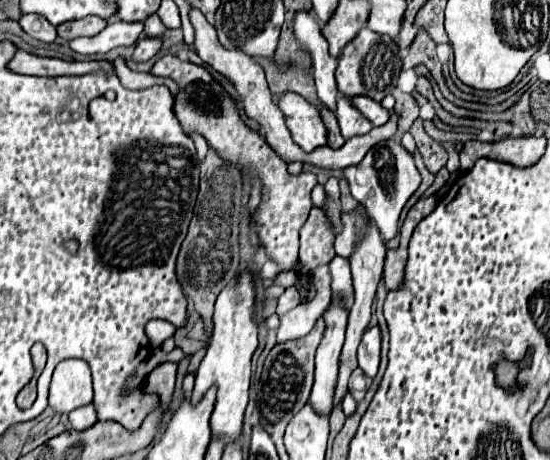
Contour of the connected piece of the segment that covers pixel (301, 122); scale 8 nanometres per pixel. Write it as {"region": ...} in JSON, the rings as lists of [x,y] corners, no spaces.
{"region":[[[287,92],[283,98],[279,98],[279,110],[285,114],[289,132],[303,152],[313,152],[315,148],[327,144],[327,132],[321,114],[307,100]]]}

